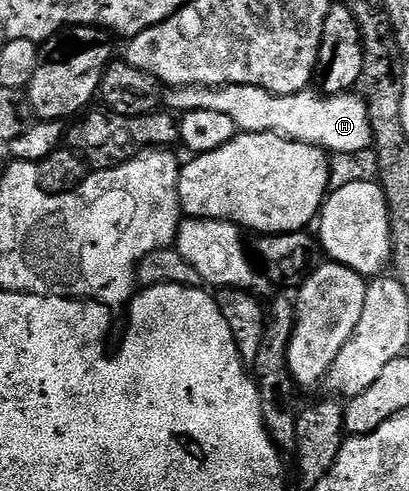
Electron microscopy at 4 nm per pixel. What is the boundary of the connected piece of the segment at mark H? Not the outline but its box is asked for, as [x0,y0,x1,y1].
[164,84,373,154]

